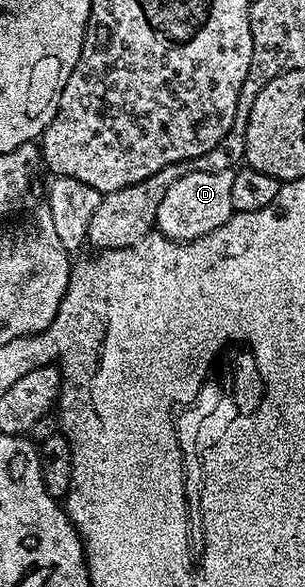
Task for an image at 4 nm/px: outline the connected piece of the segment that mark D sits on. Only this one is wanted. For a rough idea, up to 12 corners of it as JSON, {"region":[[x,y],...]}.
{"region":[[234,169],[175,180],[156,229],[189,241],[234,213]]}

